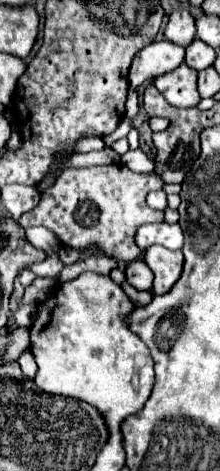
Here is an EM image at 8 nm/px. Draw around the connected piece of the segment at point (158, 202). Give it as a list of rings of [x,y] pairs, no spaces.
[[[160,189],[160,191],[152,191],[146,199],[146,203],[152,207],[152,209],[160,209],[164,211],[168,207],[168,201],[166,201],[166,193]]]

